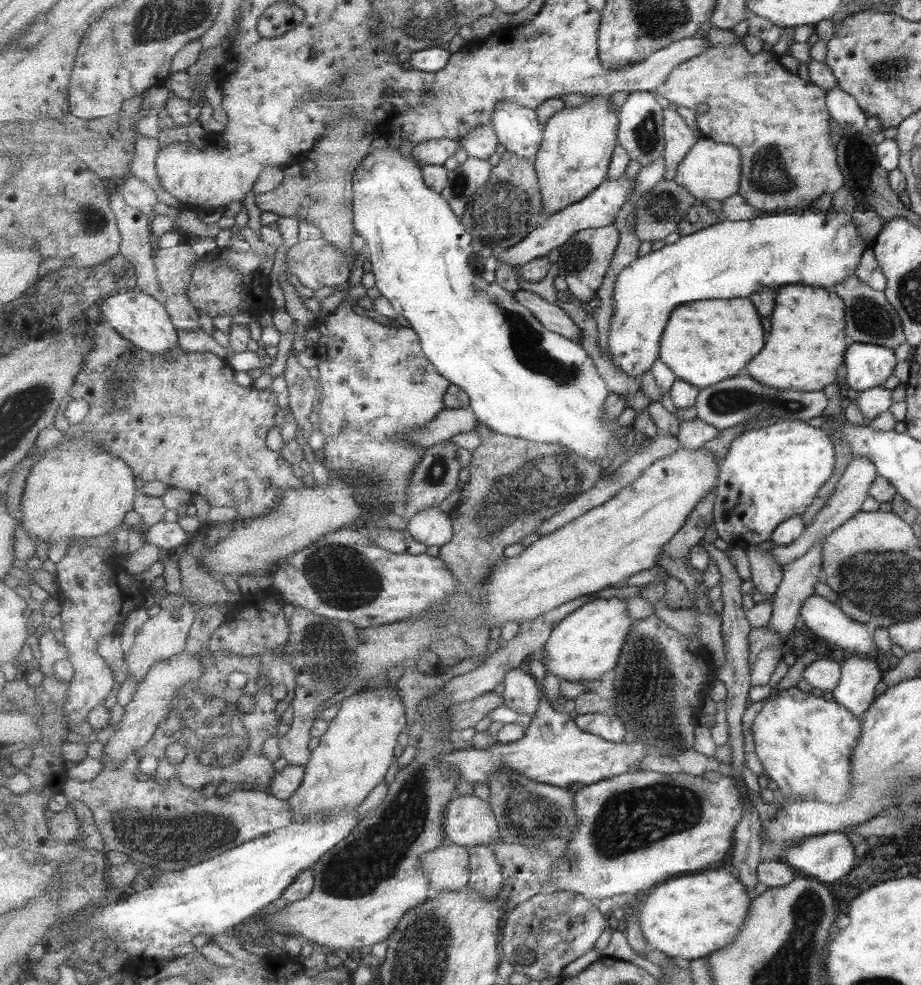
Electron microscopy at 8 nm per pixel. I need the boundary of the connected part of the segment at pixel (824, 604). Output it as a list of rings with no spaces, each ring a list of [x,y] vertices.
[[[814,593],[801,602],[800,616],[804,625],[818,637],[841,648],[846,655],[869,658],[877,650],[871,628],[855,622],[835,604]]]

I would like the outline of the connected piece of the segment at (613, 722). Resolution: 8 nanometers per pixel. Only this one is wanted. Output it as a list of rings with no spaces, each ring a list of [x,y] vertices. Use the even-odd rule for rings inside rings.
[[[589,713],[578,715],[575,719],[583,731],[601,735],[601,738],[609,742],[623,742],[627,736],[628,728],[625,728],[623,720],[613,714]]]

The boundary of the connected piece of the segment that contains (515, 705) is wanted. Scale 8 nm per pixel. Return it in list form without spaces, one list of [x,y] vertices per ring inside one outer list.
[[[513,669],[507,673],[504,688],[502,697],[508,708],[519,714],[527,714],[532,720],[536,718],[542,699],[541,688],[531,673]]]

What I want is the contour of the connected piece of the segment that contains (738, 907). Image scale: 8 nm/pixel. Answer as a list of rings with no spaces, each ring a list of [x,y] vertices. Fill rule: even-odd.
[[[727,867],[717,869],[715,872],[709,871],[707,874],[675,878],[657,885],[648,892],[640,915],[649,949],[661,951],[675,960],[690,963],[699,958],[706,958],[722,948],[727,948],[737,940],[742,926],[745,926],[745,921],[748,920],[754,901],[749,891],[748,886],[745,886],[738,876],[733,876]]]

